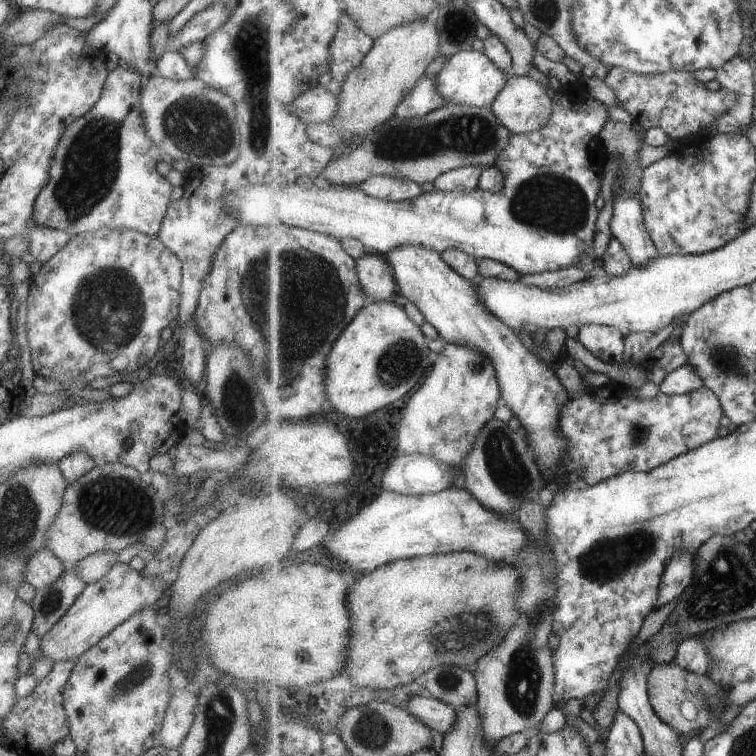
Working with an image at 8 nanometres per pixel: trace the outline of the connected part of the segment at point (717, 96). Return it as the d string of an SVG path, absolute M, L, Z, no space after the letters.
M621 67L609 68L606 83L617 93L619 104L630 119L647 128L661 127L671 138L697 136L701 130L711 127L720 117L729 113L740 101L737 93L727 89L709 90L691 71L667 71L644 75Z

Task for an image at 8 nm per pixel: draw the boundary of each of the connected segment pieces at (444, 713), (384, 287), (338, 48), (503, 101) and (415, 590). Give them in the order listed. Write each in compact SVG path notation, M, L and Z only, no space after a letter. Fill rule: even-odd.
M428 693L417 694L408 702L407 709L431 729L447 734L455 724L457 709Z
M372 252L362 256L356 259L356 265L361 284L370 301L392 299L398 284L392 266L382 254Z
M343 13L331 44L330 74L343 84L347 75L372 51L373 40L349 13Z
M515 74L491 108L515 134L538 131L547 124L555 109L551 91L533 78Z
M465 551L399 559L349 581L347 606L353 638L340 675L345 675L359 688L392 689L412 683L436 666L473 668L484 654L493 650L493 646L505 640L518 619L516 594L521 581L522 576L512 564Z

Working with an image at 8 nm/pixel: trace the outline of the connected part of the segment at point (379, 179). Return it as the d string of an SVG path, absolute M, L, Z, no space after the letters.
M381 175L369 177L359 188L370 197L391 202L408 201L422 193L421 185L416 182Z

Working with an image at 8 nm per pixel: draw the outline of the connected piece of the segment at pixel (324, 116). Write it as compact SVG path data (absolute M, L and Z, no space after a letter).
M317 85L298 96L290 108L306 123L330 123L340 109L340 101L323 85Z

